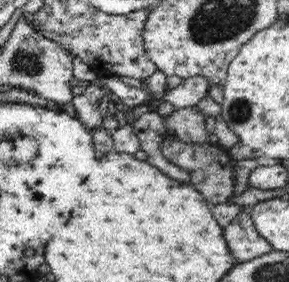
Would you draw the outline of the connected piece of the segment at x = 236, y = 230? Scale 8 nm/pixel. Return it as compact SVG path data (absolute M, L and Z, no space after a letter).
M240 205L240 207L244 207L244 210L240 209L239 213L236 215L236 218L230 222L229 225L223 227L223 237L233 254L233 257L237 260L238 263L243 263L252 258L266 254L273 250L271 244L259 235L255 224L253 223L253 218L250 216L250 211L247 211L246 206Z

